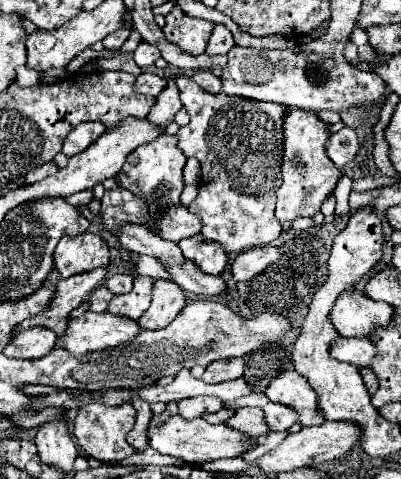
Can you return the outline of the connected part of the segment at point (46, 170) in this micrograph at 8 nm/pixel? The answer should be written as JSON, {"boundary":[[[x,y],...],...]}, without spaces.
{"boundary":[[[45,163],[45,165],[37,167],[37,169],[31,169],[31,171],[25,175],[25,183],[23,183],[23,185],[31,185],[31,183],[35,183],[35,181],[41,181],[41,179],[53,175],[55,171],[57,171],[57,165],[55,165],[55,163]]]}

